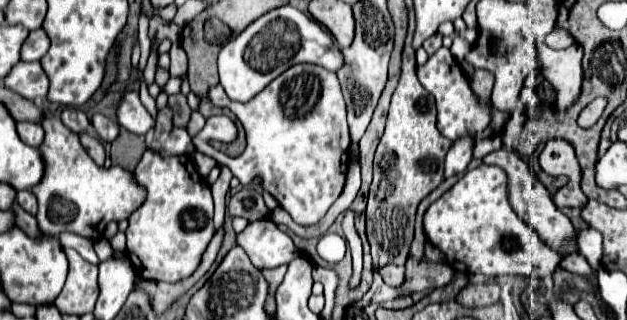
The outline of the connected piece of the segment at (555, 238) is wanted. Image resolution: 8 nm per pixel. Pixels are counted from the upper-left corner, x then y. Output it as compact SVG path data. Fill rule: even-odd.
M498 149L498 151L488 153L482 161L484 161L484 163L490 163L490 165L498 165L498 167L502 167L502 169L506 171L506 175L508 175L508 201L510 201L512 209L514 209L528 225L532 225L532 227L540 233L540 237L542 237L552 249L558 249L558 251L564 255L560 267L566 269L566 271L570 271L570 273L574 273L574 275L580 275L580 277L584 277L588 283L592 283L596 271L588 265L588 261L586 261L582 255L574 253L574 251L576 251L576 245L574 245L574 227L572 227L570 219L568 219L562 211L556 209L556 205L554 205L552 199L550 199L548 189L538 181L538 177L536 177L534 173L530 173L530 169L528 169L528 165L522 161L522 157L520 157L518 153L514 153L514 151Z

